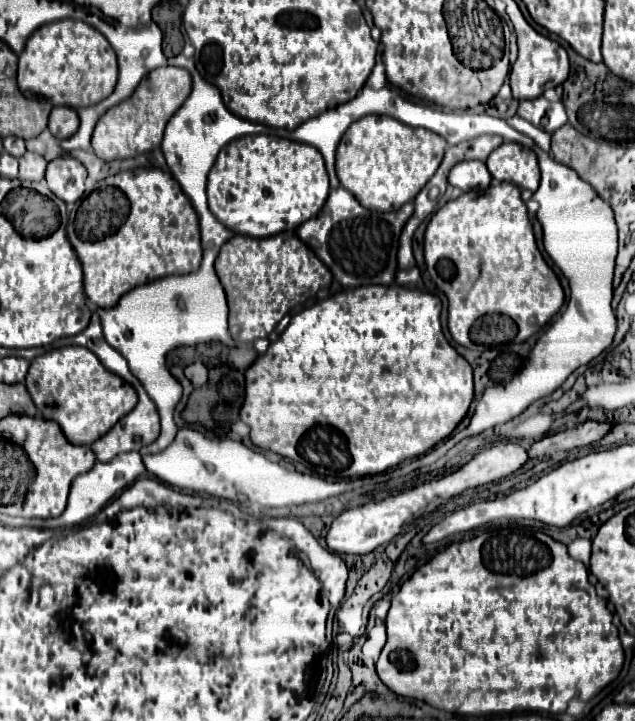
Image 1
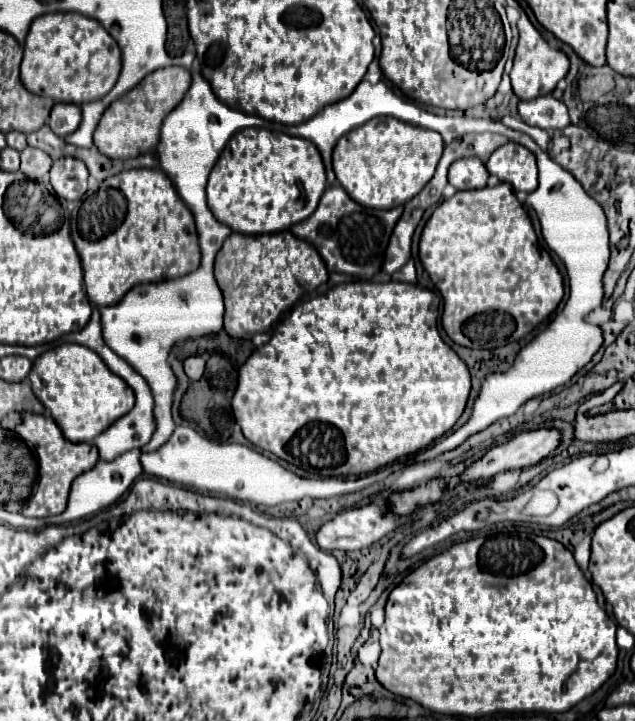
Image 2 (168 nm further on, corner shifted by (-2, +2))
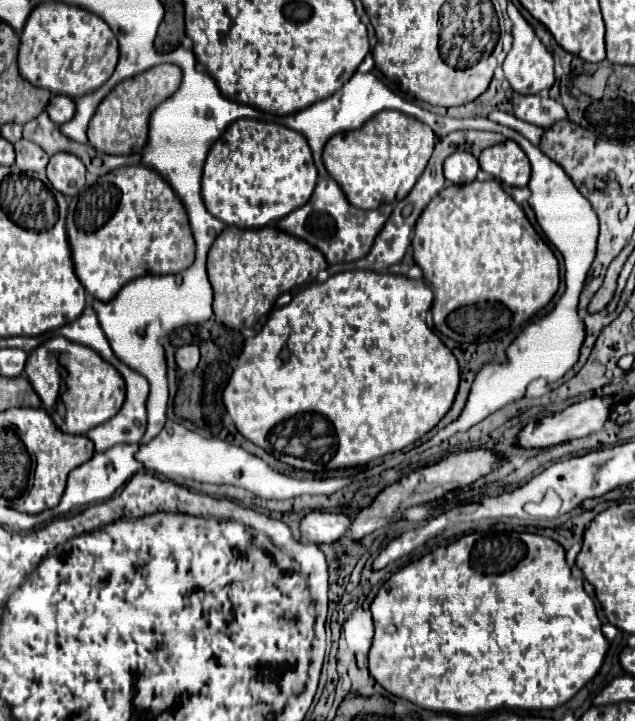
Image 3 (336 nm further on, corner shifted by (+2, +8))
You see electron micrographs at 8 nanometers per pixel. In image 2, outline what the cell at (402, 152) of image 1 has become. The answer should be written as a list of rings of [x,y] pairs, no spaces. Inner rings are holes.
[[[376,118],[338,140],[332,158],[334,172],[342,188],[366,208],[396,208],[414,198],[434,176],[442,156],[442,136],[438,132],[404,124],[396,118]]]

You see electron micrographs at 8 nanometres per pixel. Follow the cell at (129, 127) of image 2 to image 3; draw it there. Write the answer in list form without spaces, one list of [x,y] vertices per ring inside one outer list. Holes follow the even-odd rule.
[[[176,64],[154,66],[130,80],[120,82],[98,106],[88,126],[90,144],[106,154],[134,154],[146,146],[148,122],[152,110],[172,96],[182,82],[182,70]]]

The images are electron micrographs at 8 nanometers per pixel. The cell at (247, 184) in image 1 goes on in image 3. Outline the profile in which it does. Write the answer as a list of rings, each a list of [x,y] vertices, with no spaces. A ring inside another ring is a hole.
[[[242,118],[226,128],[206,158],[202,200],[206,210],[228,226],[262,228],[304,206],[314,192],[316,178],[312,150],[300,132]]]

